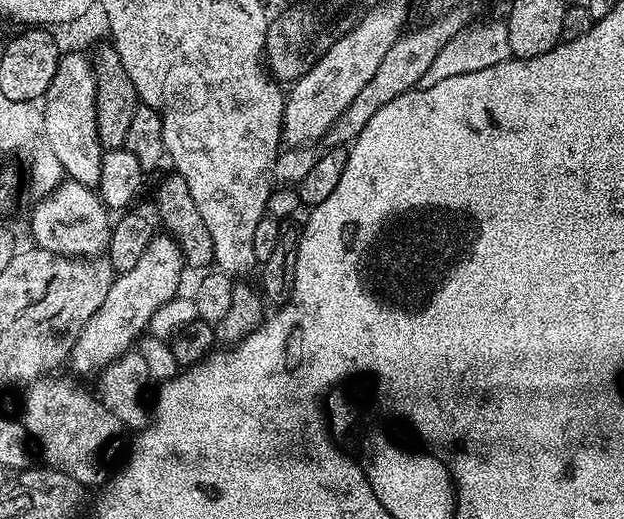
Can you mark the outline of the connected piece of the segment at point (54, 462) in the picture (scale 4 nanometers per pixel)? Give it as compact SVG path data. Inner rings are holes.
M48 373L34 379L24 389L25 400L21 403L19 418L27 429L30 440L41 450L44 466L61 470L75 482L102 482L101 463L97 458L101 450L123 431L115 414L103 405L92 390L80 387L78 380L60 379L57 373Z

